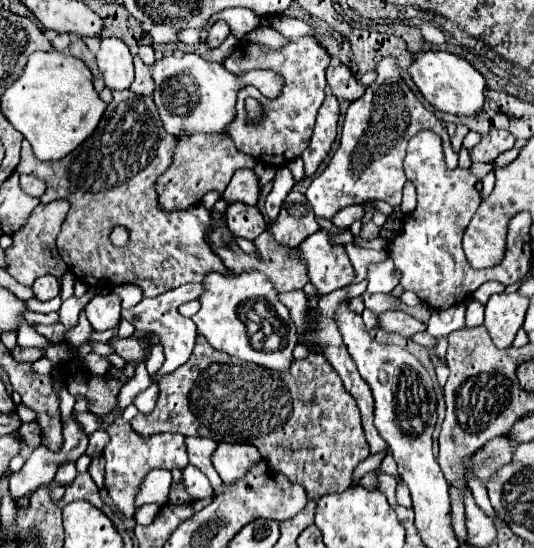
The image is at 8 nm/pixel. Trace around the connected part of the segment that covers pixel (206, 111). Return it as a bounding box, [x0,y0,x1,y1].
[151,54,281,136]

